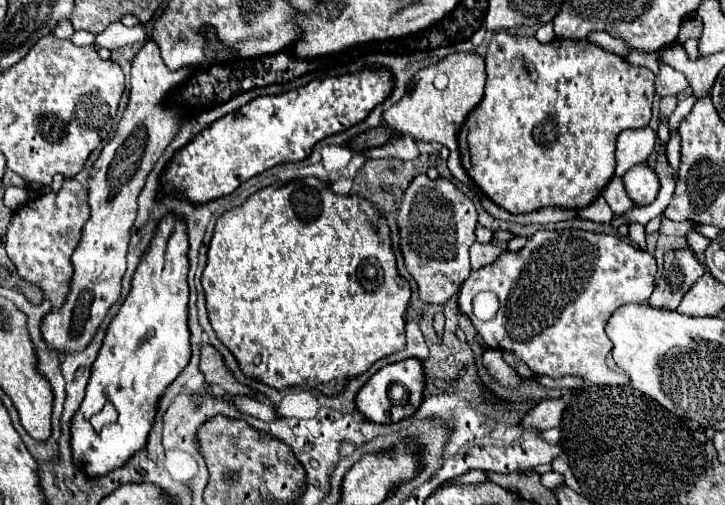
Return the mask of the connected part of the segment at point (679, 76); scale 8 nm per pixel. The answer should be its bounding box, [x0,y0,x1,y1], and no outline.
[655,63,691,97]

